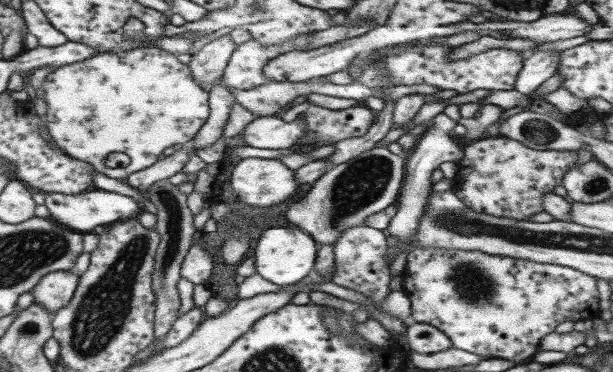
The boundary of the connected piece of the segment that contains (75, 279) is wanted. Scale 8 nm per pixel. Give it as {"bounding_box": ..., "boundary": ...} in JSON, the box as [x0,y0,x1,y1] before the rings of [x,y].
{"bounding_box":[31,270,79,313],"boundary":[[[56,270],[43,276],[31,290],[33,302],[40,304],[44,310],[55,313],[64,308],[79,283],[79,276],[72,270]]]}

